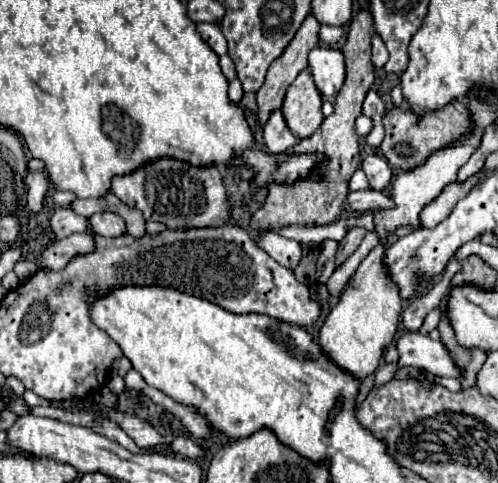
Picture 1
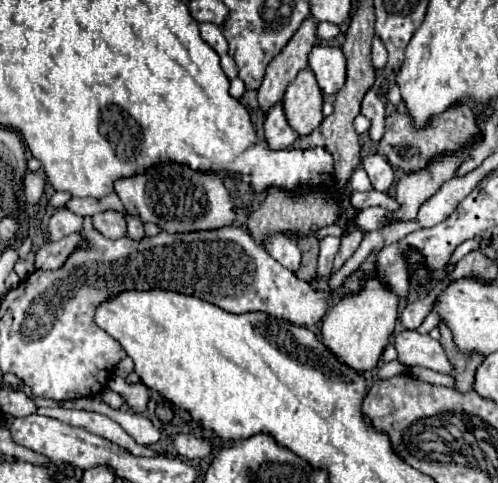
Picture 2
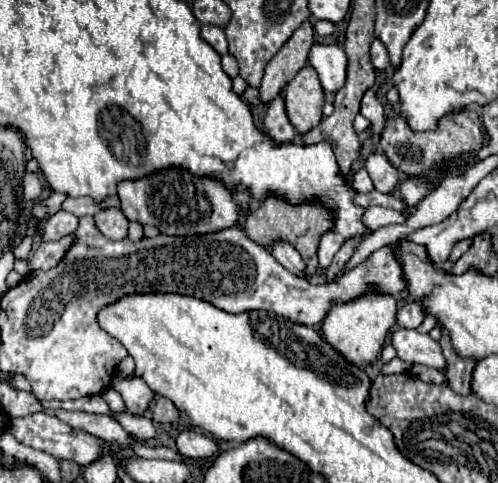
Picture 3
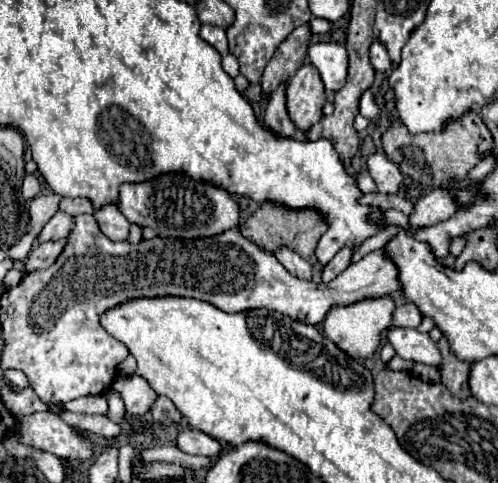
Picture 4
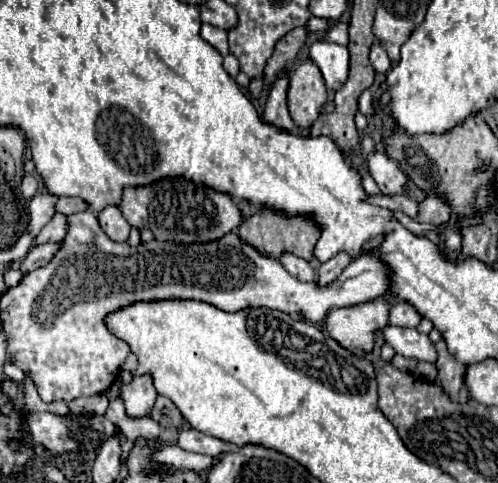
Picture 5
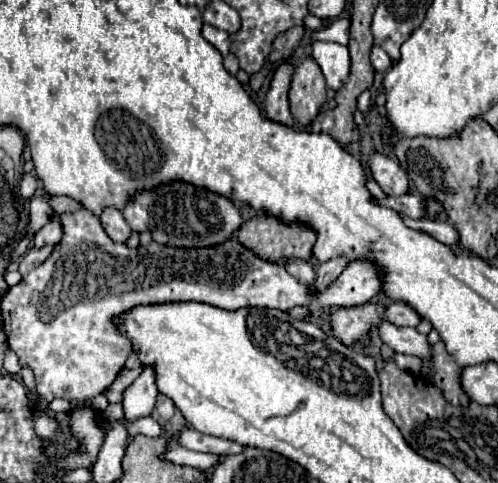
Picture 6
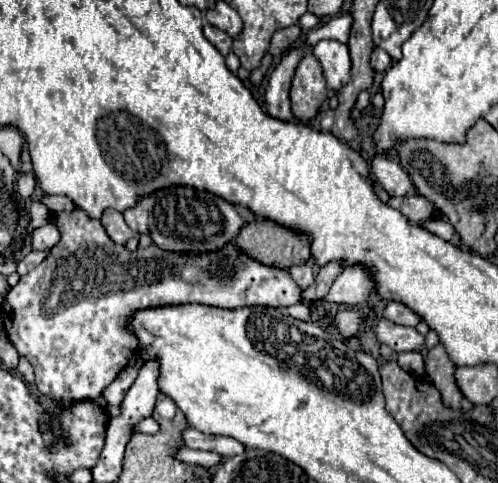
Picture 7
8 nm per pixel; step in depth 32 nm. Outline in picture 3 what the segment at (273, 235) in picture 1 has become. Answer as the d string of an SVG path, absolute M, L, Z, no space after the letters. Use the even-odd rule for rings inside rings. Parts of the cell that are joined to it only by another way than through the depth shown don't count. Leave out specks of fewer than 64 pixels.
M276 242L274 248L270 250L272 256L286 268L290 270L292 274L304 278L304 272L306 272L306 264L302 260L302 256L296 252L296 248L292 248L292 244L286 244L286 242Z

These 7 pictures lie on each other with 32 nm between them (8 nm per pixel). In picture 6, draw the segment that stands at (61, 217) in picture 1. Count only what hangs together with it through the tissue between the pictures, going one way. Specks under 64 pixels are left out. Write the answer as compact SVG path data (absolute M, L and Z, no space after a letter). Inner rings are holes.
M56 216L34 234L34 248L42 248L42 246L56 246L60 242L60 220L56 220Z

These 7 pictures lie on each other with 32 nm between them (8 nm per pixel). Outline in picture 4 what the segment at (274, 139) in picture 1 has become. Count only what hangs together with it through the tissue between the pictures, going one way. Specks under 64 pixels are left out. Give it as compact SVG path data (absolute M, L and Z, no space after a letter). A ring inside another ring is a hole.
M284 82L268 98L264 124L272 128L274 132L280 132L280 136L294 136L296 132L296 126L292 124L286 110L286 84Z

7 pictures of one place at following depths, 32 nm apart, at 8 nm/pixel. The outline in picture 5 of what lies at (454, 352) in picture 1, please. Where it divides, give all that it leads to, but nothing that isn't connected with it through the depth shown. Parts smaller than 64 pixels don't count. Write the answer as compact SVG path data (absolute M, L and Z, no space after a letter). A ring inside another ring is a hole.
M444 340L436 342L436 352L438 352L438 360L436 360L436 368L438 368L436 384L444 388L444 392L448 394L448 398L452 402L464 404L468 400L468 390L464 388L466 366L456 362L454 356L448 354Z

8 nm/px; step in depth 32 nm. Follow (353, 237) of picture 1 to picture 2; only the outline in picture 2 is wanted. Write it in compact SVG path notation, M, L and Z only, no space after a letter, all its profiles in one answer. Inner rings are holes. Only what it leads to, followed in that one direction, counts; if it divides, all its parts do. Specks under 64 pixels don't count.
M356 230L356 232L348 234L348 236L342 240L342 246L340 246L340 250L338 250L336 258L334 258L334 264L332 264L332 274L338 272L338 270L342 268L342 264L356 252L362 236L364 236L364 232L362 232L362 230Z

